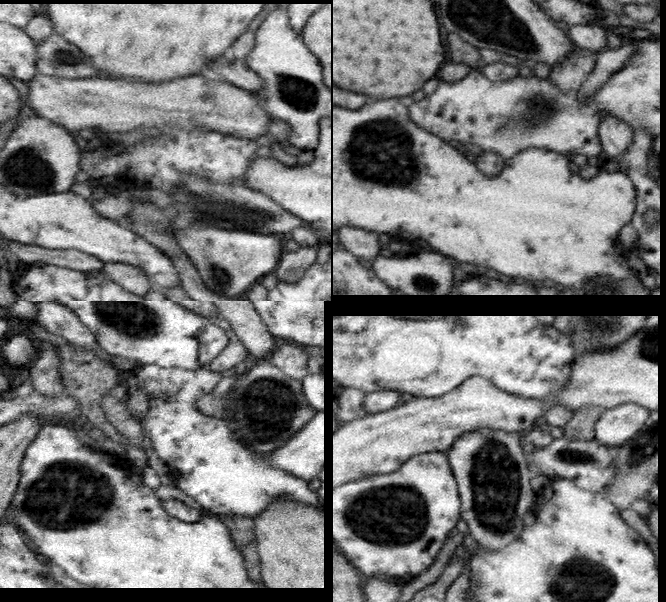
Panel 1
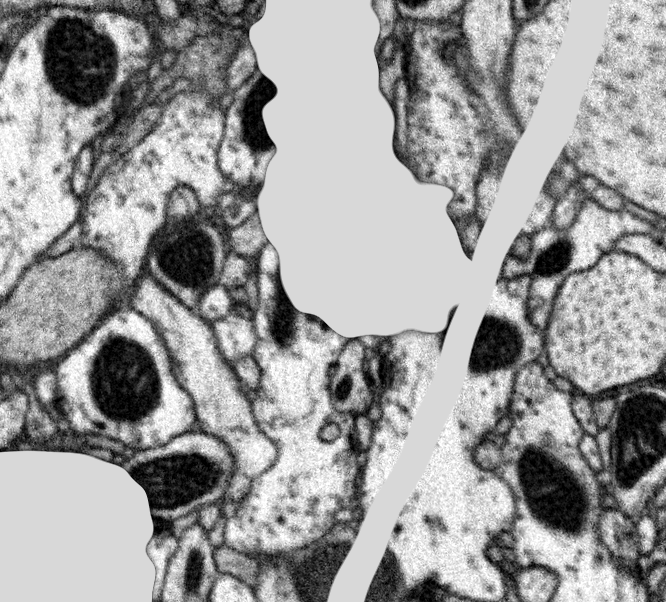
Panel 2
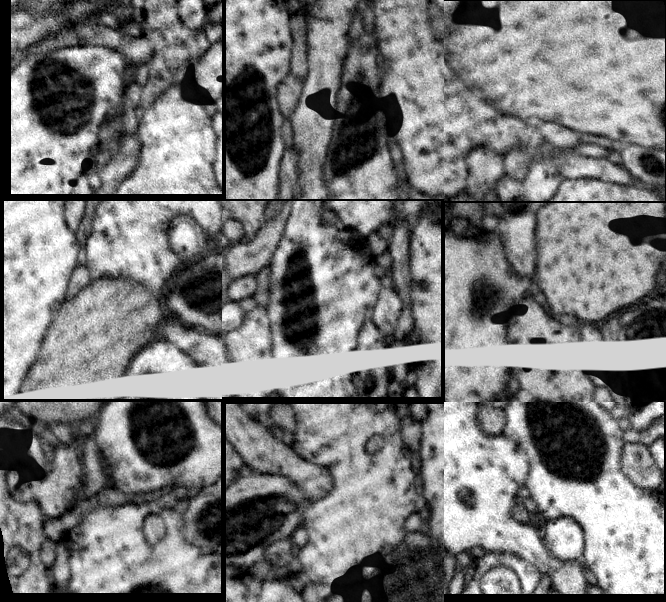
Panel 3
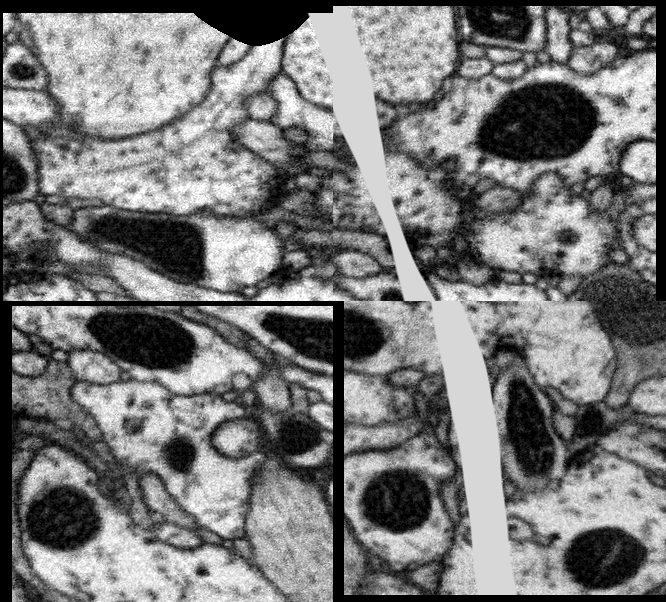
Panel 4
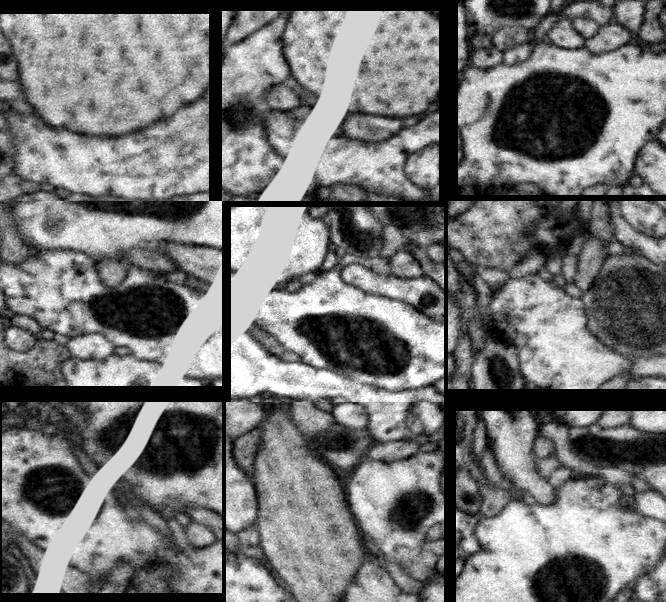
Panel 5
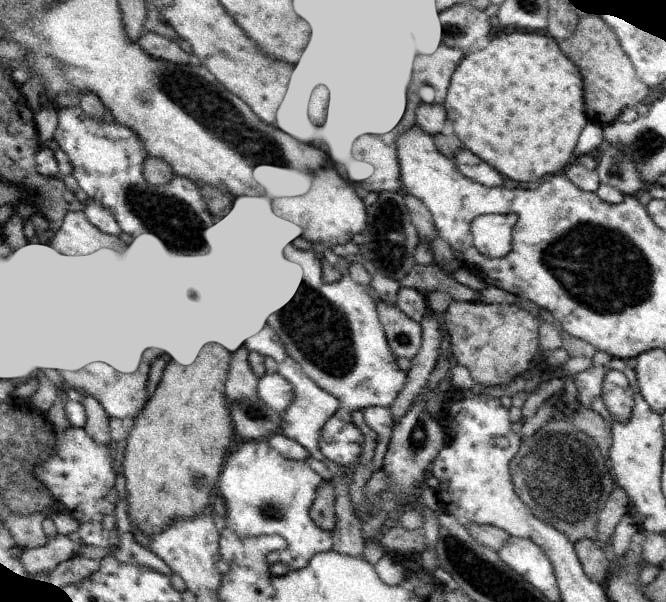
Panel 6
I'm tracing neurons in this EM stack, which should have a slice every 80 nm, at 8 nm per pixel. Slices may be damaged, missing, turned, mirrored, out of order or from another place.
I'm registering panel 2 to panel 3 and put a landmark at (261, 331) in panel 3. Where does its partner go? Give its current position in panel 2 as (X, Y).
(246, 328)

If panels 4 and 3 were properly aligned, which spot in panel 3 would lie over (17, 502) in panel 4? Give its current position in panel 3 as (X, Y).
(61, 44)

